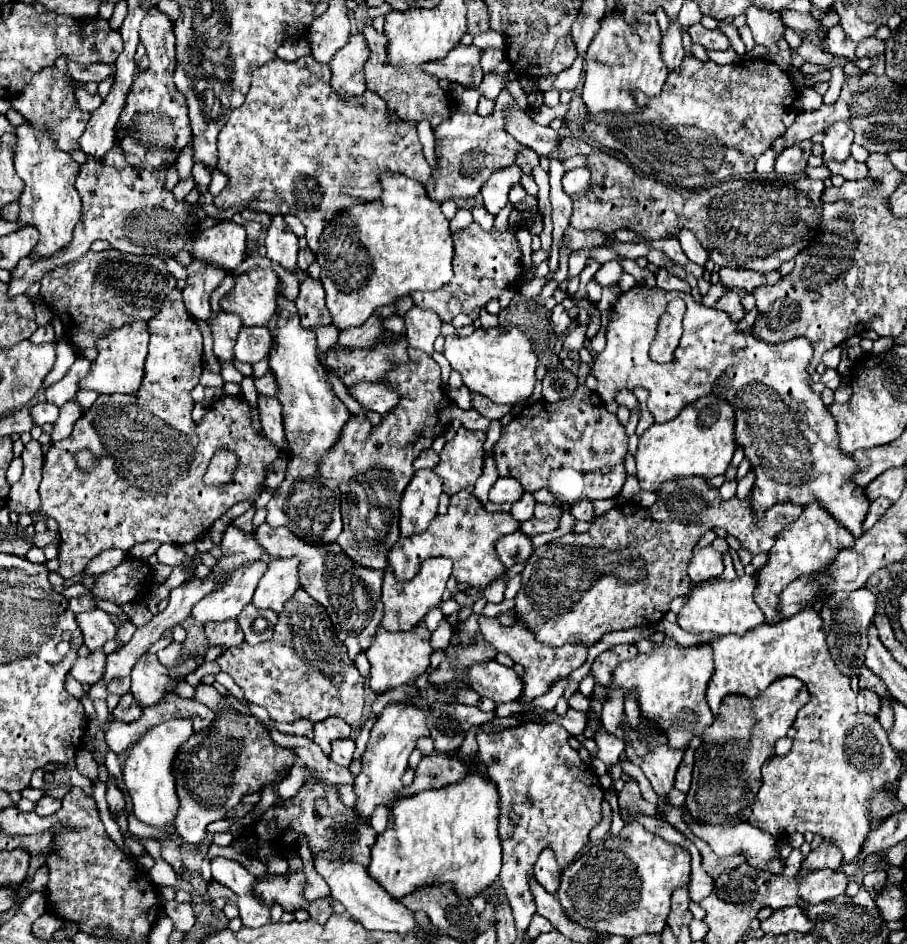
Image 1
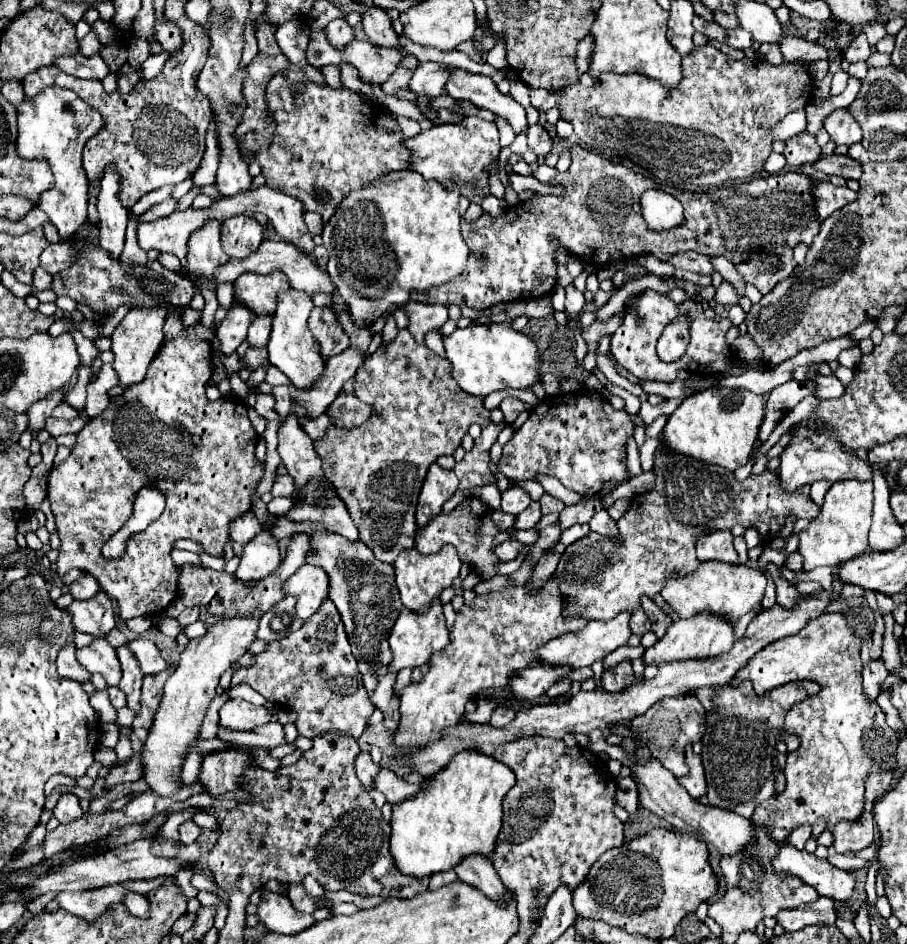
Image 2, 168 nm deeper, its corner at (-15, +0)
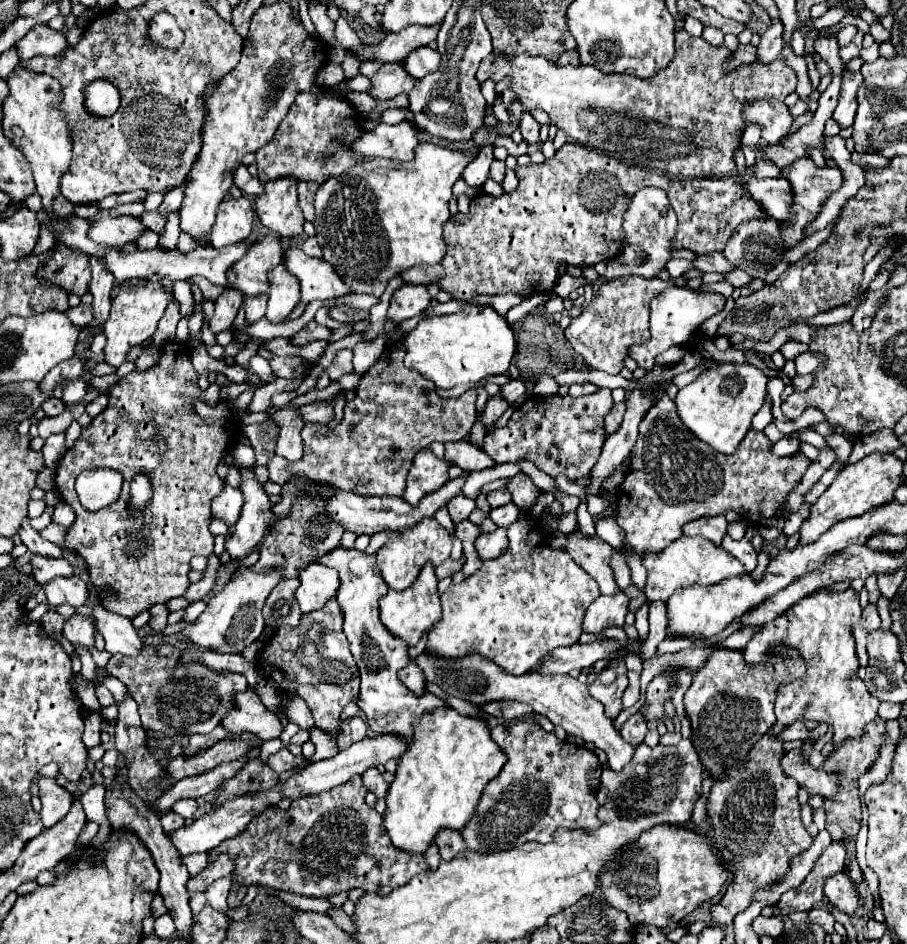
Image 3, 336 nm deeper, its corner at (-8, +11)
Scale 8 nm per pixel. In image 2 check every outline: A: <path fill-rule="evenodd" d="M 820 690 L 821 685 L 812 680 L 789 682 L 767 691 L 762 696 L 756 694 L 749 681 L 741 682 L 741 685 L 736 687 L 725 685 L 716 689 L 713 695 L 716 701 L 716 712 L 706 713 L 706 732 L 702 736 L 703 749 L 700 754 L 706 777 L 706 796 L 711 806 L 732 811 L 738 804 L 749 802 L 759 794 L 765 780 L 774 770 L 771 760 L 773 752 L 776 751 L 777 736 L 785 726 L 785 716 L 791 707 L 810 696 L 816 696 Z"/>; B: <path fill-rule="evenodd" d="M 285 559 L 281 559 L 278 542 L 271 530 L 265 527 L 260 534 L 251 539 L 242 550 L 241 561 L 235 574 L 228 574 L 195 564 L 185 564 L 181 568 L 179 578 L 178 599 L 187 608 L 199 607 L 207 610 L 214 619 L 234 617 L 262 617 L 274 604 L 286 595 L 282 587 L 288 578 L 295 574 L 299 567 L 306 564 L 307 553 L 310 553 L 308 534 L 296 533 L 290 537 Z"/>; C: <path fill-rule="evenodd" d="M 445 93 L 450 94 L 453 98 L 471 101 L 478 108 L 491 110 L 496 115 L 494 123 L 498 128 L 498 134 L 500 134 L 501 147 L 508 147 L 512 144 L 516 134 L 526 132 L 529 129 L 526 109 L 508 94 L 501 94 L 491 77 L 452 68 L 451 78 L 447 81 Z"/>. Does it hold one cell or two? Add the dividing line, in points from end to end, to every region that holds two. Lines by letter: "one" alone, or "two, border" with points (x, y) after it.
A: one
B: two, border (282, 560), (273, 573), (251, 584), (238, 581), (231, 575)
C: two, border (496, 115), (504, 117), (516, 133)

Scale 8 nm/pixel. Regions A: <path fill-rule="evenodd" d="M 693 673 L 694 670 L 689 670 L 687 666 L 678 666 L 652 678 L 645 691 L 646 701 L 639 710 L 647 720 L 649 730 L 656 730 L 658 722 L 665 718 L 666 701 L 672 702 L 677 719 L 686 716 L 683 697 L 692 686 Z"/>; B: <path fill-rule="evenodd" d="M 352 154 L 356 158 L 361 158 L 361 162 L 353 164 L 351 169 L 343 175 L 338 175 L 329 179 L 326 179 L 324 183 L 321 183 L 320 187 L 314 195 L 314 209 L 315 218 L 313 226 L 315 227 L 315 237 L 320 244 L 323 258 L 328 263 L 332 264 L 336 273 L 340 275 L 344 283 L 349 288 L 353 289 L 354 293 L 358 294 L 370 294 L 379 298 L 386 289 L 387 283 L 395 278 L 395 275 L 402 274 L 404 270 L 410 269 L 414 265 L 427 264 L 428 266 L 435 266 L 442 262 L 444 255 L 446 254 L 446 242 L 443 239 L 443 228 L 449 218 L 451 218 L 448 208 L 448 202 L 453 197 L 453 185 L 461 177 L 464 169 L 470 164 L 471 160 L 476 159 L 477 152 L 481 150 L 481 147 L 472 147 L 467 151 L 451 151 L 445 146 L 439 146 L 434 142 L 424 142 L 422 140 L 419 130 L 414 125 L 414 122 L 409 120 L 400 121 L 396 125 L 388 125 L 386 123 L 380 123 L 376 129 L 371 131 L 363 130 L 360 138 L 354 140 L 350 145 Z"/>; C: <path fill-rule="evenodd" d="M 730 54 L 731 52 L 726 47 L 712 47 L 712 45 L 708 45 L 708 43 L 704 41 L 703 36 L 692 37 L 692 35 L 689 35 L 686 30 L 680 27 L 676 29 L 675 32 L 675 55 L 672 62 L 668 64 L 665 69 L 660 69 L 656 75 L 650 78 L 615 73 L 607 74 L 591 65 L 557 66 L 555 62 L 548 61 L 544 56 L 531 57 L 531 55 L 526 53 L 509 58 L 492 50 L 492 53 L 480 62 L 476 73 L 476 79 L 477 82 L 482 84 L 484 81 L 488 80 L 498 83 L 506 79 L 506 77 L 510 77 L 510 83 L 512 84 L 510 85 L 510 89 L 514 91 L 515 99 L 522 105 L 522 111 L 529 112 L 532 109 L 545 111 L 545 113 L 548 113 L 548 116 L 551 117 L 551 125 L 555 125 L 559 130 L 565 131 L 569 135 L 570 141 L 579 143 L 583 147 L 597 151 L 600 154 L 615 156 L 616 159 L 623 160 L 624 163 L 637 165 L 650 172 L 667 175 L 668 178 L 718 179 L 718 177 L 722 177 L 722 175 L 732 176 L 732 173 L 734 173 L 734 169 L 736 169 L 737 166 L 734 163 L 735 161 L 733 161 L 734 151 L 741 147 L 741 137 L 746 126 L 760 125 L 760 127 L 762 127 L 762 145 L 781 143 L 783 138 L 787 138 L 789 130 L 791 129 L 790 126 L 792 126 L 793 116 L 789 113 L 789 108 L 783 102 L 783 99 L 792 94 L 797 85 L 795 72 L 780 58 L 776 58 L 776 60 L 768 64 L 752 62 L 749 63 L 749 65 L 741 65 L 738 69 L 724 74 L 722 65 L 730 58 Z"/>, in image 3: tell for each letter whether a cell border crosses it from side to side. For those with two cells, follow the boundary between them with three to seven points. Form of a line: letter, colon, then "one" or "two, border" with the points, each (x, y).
A: one
B: two, border (422, 141), (414, 148), (413, 158), (406, 162), (384, 157), (364, 157), (362, 159)
C: two, border (782, 101), (775, 97), (753, 97), (742, 110), (742, 118), (747, 125)

